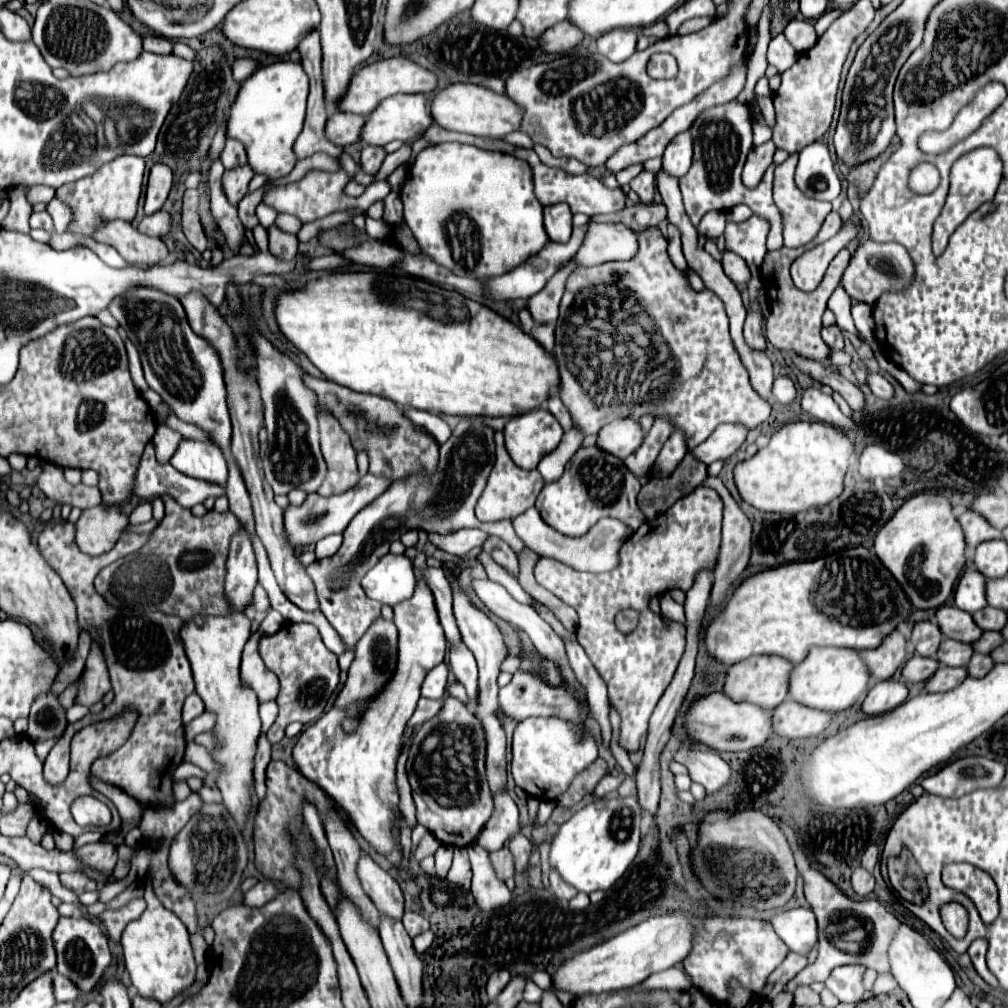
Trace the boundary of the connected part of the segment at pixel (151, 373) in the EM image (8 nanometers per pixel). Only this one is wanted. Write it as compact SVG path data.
M133 286L125 292L123 300L113 300L107 310L139 350L147 384L171 406L177 418L201 426L227 452L231 420L221 358L205 338L191 330L181 302L157 288Z

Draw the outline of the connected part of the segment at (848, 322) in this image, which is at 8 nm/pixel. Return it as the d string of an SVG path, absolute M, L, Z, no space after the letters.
M843 286L835 288L835 292L831 294L827 306L835 314L837 326L847 330L847 332L851 332L851 334L855 334L855 326L853 326L853 318L851 318L851 298L843 290Z

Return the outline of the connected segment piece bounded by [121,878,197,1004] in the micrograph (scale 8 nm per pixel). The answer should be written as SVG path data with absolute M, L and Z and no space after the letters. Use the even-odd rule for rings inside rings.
M148 878L145 883L145 902L147 910L133 922L127 924L121 936L123 952L125 952L125 966L131 978L131 984L137 988L139 994L155 998L157 1002L169 1002L181 988L191 986L195 980L195 960L189 942L189 932L185 924L163 908L163 904L155 898L155 893Z

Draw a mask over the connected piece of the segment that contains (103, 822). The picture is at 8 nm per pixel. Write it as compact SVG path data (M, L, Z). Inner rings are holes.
M93 796L77 798L71 806L71 814L79 826L107 826L111 822L109 808Z

